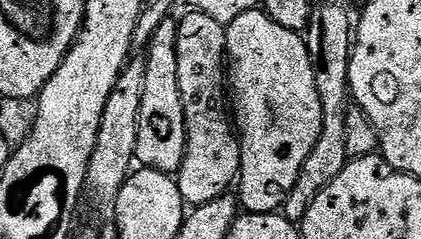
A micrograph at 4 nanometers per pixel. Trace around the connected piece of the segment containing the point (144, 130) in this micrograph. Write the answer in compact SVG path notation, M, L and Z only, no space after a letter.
M176 18L165 19L144 48L143 99L139 101L136 162L141 167L161 170L172 176L182 170L185 161L185 110L179 93L179 59L177 57Z

